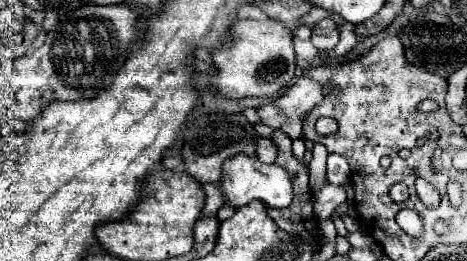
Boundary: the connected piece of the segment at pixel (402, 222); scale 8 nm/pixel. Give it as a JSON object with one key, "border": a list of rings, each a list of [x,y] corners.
{"border":[[[402,209],[396,215],[396,223],[408,233],[408,235],[420,235],[422,233],[422,219],[418,217],[418,213],[410,211],[410,209]]]}

